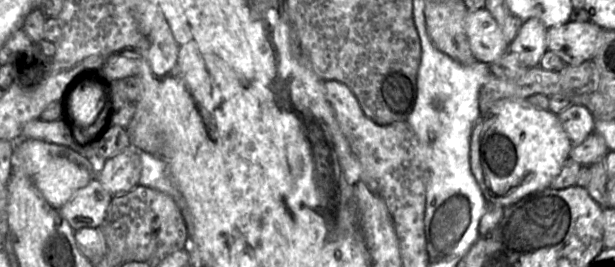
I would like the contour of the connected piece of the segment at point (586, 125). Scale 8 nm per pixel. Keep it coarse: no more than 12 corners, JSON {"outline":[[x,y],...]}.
{"outline":[[582,104],[558,118],[573,146],[594,132],[596,118]]}

